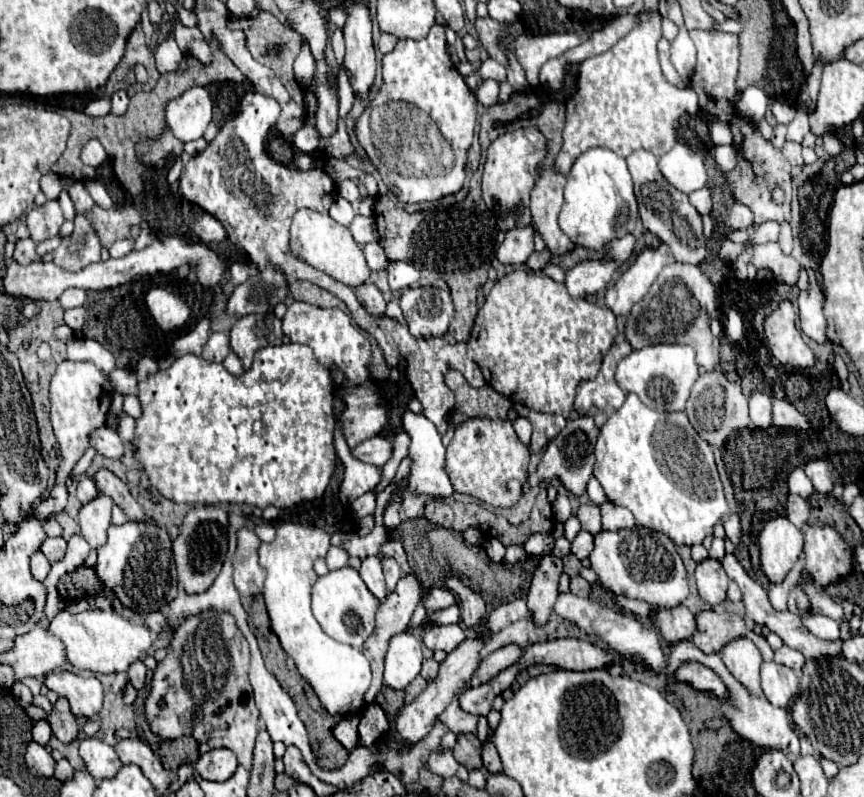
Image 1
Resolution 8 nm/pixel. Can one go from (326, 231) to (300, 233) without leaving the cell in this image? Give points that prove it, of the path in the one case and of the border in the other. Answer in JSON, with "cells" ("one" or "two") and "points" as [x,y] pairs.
{"cells":"one","points":[[313,230]]}

